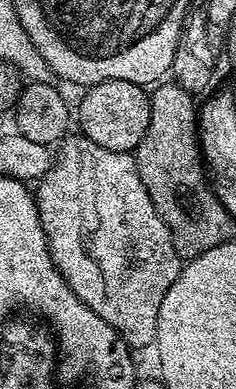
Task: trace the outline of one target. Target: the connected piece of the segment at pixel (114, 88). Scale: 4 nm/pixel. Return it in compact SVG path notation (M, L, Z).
M104 79L100 83L93 83L83 94L80 99L79 127L83 135L94 141L94 145L102 145L102 149L135 152L146 133L146 125L150 125L152 101L149 92L138 83Z

